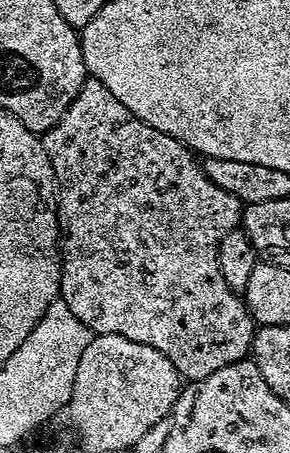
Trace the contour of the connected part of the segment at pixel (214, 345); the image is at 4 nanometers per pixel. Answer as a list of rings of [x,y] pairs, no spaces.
[[[87,79],[83,83],[79,95],[71,99],[59,123],[55,123],[55,127],[51,127],[43,134],[41,142],[47,151],[47,159],[51,159],[53,180],[57,191],[57,231],[61,262],[59,297],[67,303],[67,307],[71,307],[75,319],[79,319],[79,323],[86,325],[94,334],[123,335],[123,339],[131,339],[135,343],[155,347],[155,351],[171,359],[175,371],[180,373],[186,382],[207,379],[207,375],[215,375],[219,367],[227,367],[236,361],[246,360],[253,348],[255,322],[244,300],[222,283],[217,270],[219,242],[223,239],[223,235],[227,235],[241,224],[243,212],[241,201],[235,199],[235,195],[227,195],[223,187],[215,187],[215,183],[207,179],[192,149],[171,139],[171,135],[163,135],[163,131],[155,131],[155,127],[143,123],[143,119],[131,115],[131,111],[127,111],[127,107],[123,107],[123,103],[119,103],[119,99],[115,99],[115,95],[111,95],[111,91],[103,87],[103,83],[92,79]]]

